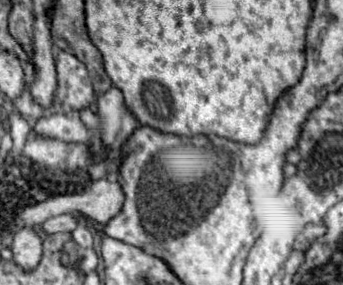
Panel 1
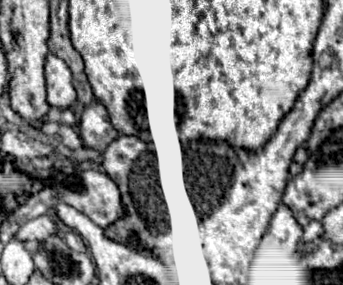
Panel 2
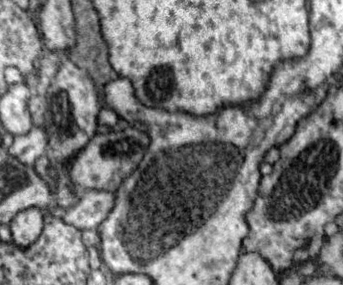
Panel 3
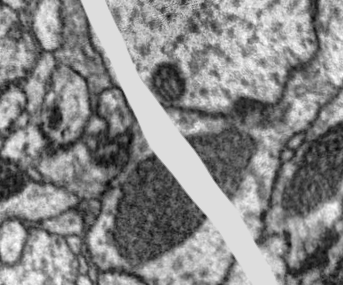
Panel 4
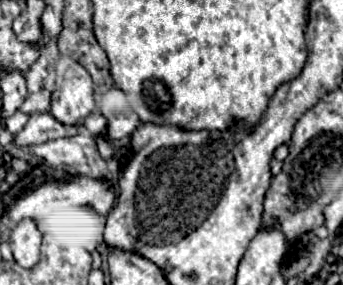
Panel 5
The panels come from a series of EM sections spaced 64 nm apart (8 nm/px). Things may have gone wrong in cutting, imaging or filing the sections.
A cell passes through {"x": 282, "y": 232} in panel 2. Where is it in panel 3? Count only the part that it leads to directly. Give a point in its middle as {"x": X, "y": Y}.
{"x": 254, "y": 280}

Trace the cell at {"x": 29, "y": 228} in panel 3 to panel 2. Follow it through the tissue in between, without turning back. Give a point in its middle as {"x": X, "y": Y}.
{"x": 17, "y": 263}

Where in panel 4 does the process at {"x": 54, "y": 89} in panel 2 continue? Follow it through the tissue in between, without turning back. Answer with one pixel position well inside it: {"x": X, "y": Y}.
{"x": 66, "y": 112}

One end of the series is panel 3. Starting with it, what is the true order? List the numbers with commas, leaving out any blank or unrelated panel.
3, 4, 5, 1, 2

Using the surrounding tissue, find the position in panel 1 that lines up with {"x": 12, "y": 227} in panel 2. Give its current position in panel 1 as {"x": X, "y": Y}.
{"x": 25, "y": 226}

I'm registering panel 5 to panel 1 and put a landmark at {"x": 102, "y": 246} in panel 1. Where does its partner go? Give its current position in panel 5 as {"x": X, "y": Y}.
{"x": 104, "y": 249}

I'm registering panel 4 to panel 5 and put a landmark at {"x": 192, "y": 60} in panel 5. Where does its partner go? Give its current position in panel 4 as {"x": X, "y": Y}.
{"x": 199, "y": 51}

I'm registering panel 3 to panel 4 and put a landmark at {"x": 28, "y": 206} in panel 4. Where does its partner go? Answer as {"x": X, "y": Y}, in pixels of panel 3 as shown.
{"x": 45, "y": 202}

